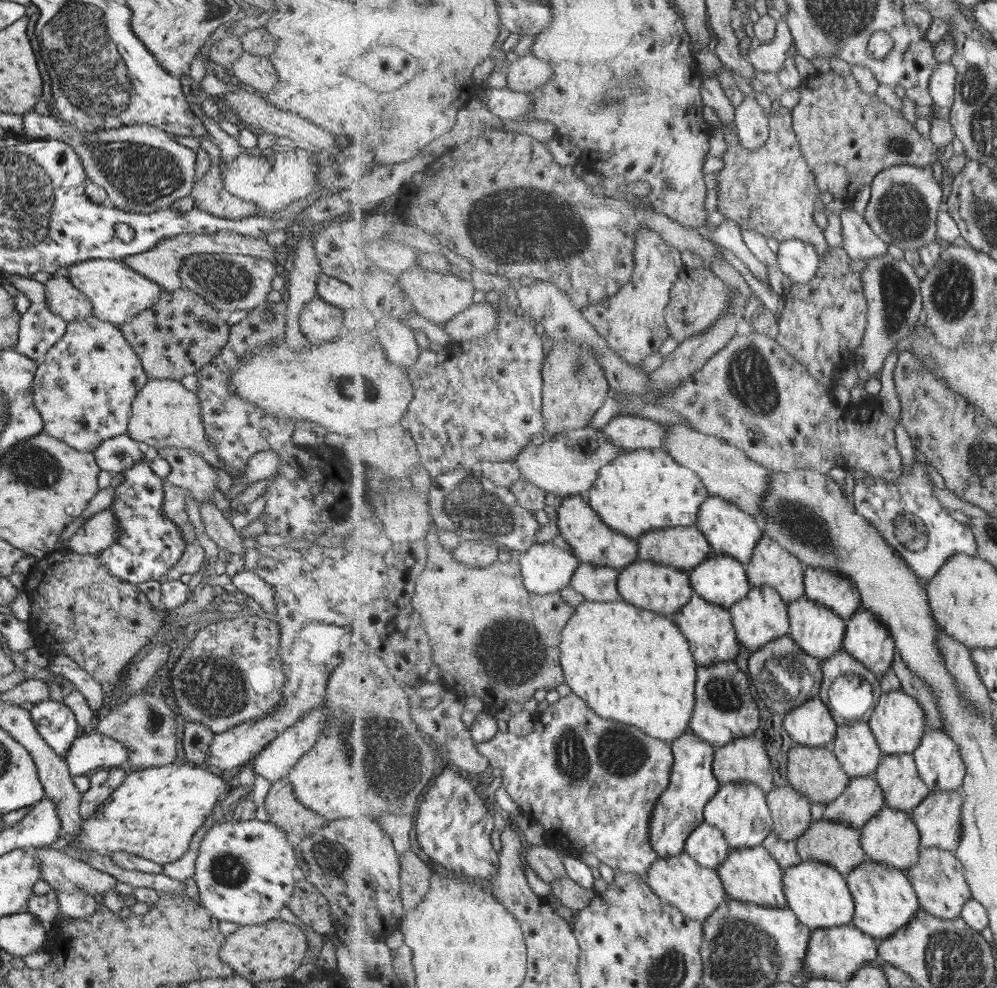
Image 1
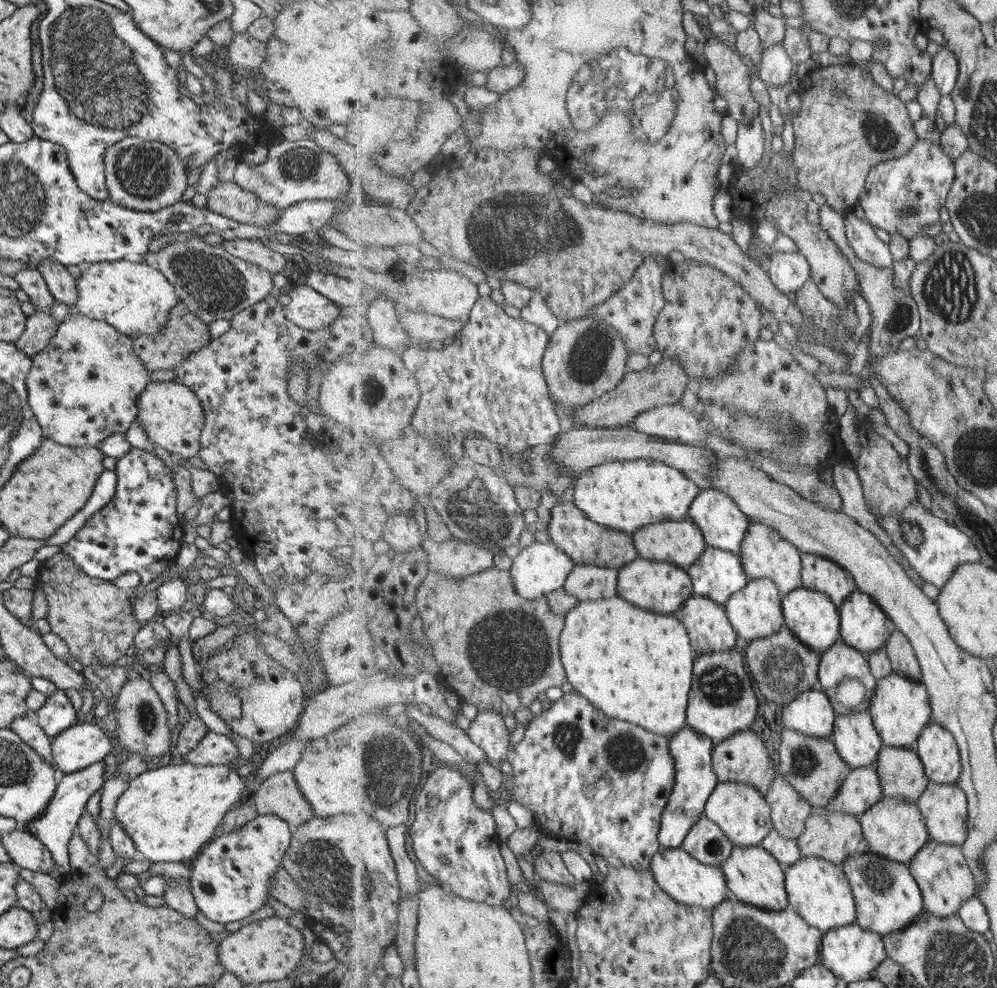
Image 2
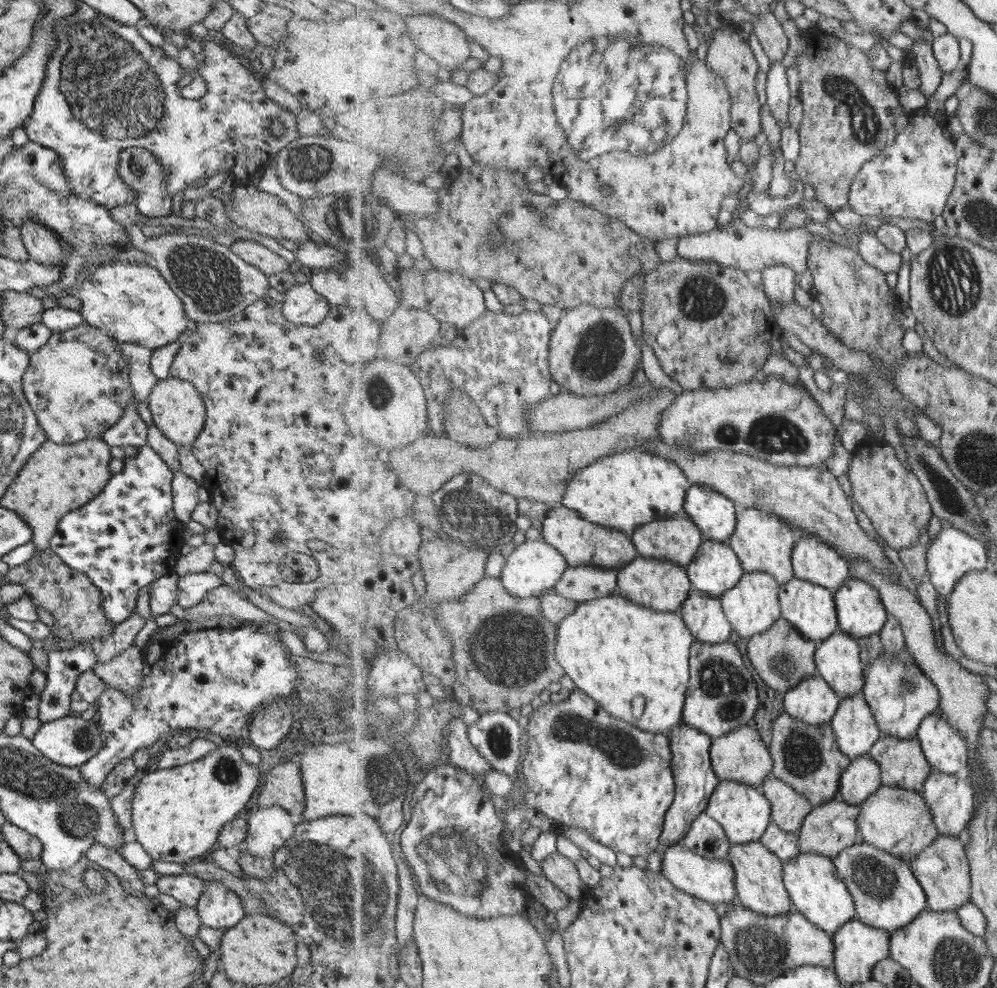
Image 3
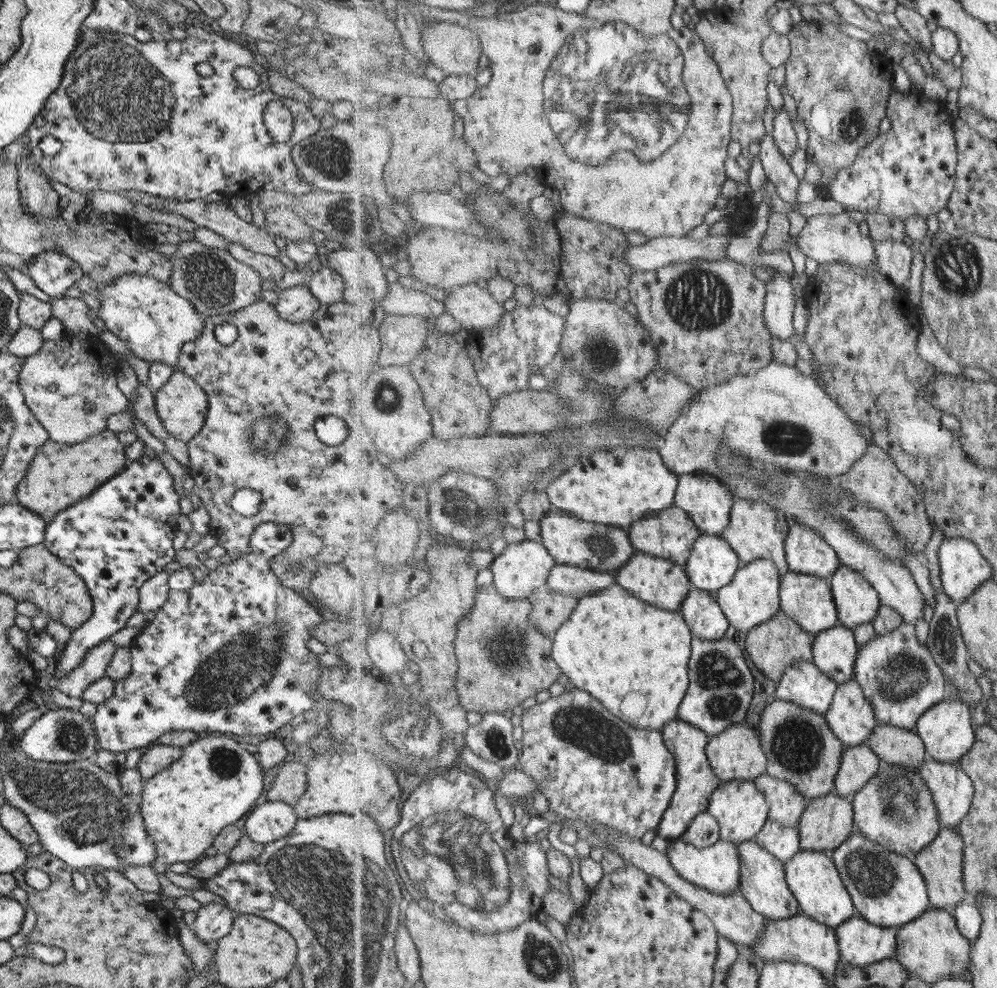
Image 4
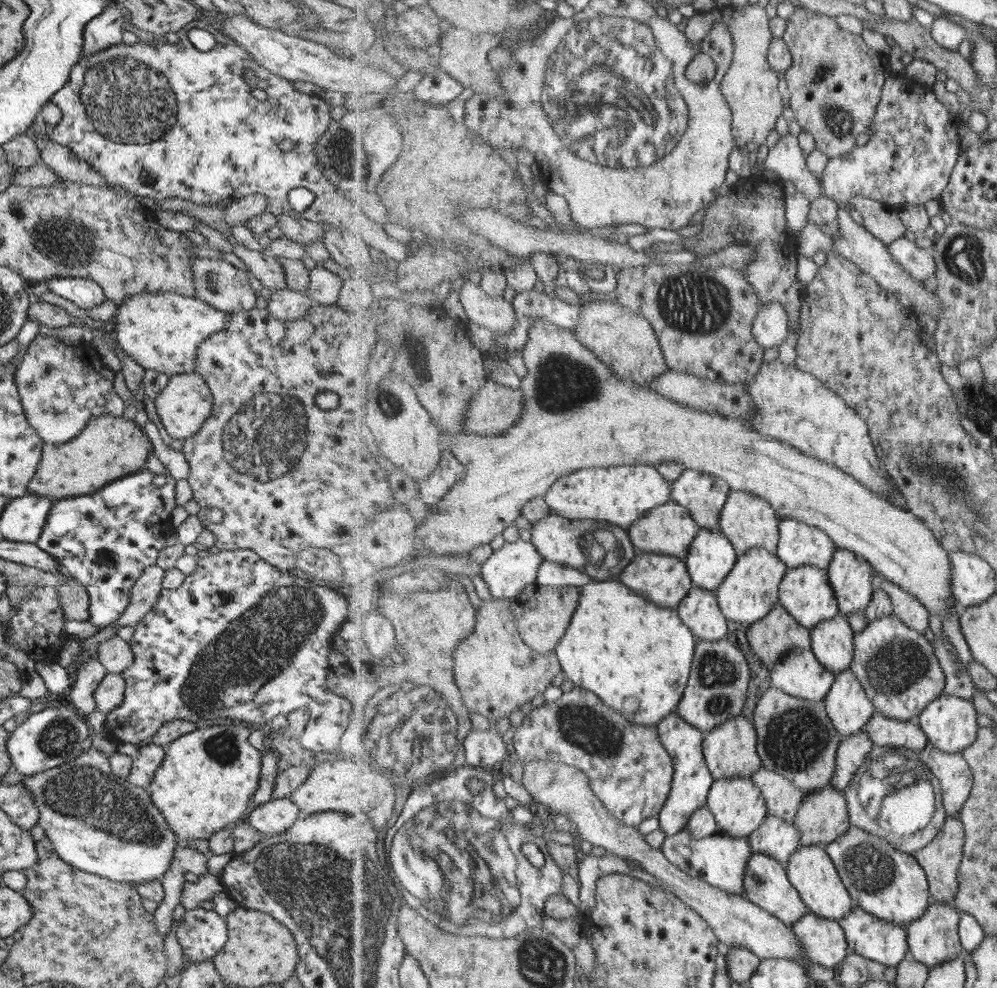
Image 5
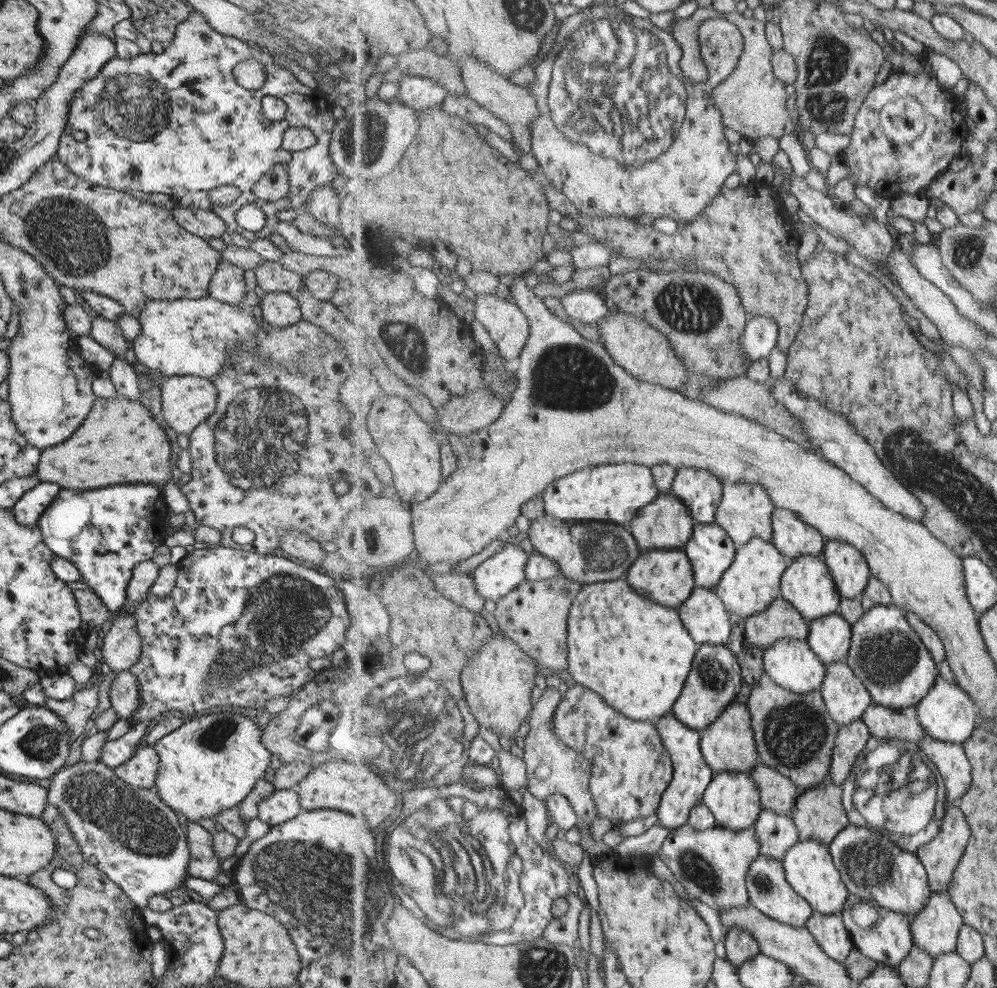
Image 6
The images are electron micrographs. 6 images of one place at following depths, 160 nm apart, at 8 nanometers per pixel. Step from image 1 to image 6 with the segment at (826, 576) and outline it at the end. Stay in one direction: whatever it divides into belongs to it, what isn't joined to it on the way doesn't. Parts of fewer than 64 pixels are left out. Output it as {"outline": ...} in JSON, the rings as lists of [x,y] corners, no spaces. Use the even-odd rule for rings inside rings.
{"outline":[[[777,508],[773,513],[774,540],[788,558],[823,556],[827,538],[792,510]]]}

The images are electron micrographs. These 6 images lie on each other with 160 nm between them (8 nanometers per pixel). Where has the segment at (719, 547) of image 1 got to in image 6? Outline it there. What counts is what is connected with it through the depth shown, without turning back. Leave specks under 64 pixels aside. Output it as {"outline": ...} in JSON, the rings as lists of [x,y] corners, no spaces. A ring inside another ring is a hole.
{"outline":[[[680,467],[673,483],[671,494],[684,501],[691,509],[692,516],[699,523],[715,523],[716,512],[724,499],[723,481],[711,471],[703,468]]]}

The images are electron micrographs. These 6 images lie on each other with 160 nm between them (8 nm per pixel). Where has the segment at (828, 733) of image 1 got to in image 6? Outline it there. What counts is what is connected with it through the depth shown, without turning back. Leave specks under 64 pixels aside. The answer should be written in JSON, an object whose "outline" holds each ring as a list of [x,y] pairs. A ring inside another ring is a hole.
{"outline":[[[779,640],[763,652],[764,672],[782,688],[796,694],[821,690],[826,665],[812,650],[808,640]]]}

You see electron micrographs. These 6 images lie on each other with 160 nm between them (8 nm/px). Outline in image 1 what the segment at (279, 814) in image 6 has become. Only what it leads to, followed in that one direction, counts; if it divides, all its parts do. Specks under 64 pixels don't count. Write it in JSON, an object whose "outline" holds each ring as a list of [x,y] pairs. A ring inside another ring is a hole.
{"outline":[[[256,818],[246,821],[227,821],[209,827],[200,841],[195,858],[193,880],[200,905],[217,921],[230,922],[238,926],[265,923],[278,917],[279,910],[286,906],[293,894],[298,877],[294,849],[287,843],[286,833],[275,824]]]}

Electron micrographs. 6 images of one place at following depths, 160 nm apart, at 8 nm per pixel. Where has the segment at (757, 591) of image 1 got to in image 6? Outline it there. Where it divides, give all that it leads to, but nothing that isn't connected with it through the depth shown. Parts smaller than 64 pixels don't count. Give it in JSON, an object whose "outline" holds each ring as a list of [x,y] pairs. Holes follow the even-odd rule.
{"outline":[[[756,536],[747,544],[738,546],[736,559],[731,567],[725,571],[715,591],[726,604],[730,612],[747,619],[767,610],[782,594],[782,576],[788,568],[790,558],[777,548],[772,541],[763,540]]]}

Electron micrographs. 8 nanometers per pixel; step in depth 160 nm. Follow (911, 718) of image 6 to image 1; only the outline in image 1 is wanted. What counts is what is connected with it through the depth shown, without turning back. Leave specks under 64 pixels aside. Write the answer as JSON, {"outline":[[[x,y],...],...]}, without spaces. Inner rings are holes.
{"outline":[[[887,754],[875,773],[884,789],[886,806],[906,812],[914,811],[931,793],[911,754]]]}

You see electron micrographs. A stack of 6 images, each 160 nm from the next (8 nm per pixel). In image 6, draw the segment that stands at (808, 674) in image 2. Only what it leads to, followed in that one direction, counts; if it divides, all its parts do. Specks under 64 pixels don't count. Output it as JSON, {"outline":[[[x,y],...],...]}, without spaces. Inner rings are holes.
{"outline":[[[783,596],[775,599],[767,610],[746,619],[747,639],[762,652],[779,640],[806,640],[809,634],[809,622]]]}

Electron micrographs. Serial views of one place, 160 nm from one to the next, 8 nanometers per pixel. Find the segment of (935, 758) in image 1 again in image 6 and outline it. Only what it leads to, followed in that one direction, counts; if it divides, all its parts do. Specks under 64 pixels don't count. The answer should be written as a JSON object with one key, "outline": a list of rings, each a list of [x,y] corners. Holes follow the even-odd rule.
{"outline":[[[940,676],[935,687],[917,705],[916,710],[924,731],[941,742],[964,744],[972,738],[977,727],[978,709],[972,697],[959,684],[953,685]]]}

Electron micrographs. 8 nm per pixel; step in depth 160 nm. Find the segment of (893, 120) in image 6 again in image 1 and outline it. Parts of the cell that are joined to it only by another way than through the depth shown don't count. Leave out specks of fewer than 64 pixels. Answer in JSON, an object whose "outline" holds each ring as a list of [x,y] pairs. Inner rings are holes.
{"outline":[[[896,165],[881,172],[871,184],[872,194],[867,203],[864,218],[871,229],[891,246],[897,246],[904,252],[907,250],[919,251],[922,246],[933,242],[938,235],[937,216],[939,206],[943,202],[946,190],[937,182],[933,168],[917,167],[914,165]]]}

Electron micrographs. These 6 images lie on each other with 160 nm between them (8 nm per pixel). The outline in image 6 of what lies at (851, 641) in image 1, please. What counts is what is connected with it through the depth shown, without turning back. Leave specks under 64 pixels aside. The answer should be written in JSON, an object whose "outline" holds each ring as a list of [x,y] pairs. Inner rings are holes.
{"outline":[[[827,539],[823,559],[834,576],[842,598],[859,598],[867,588],[872,571],[858,548],[841,540]]]}

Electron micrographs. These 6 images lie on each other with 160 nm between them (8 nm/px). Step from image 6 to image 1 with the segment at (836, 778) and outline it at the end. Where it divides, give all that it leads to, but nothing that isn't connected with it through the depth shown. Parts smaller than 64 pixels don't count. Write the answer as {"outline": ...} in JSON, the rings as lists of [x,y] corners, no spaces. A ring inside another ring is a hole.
{"outline":[[[875,776],[852,778],[843,794],[830,803],[812,803],[813,821],[831,820],[862,829],[886,806],[884,789]]]}

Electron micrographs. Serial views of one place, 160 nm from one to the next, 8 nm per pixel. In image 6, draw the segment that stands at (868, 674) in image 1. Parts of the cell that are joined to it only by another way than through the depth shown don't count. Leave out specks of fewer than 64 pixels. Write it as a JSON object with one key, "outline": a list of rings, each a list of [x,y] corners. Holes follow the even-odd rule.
{"outline":[[[839,612],[814,620],[808,644],[826,666],[847,659],[853,641],[853,625]]]}

